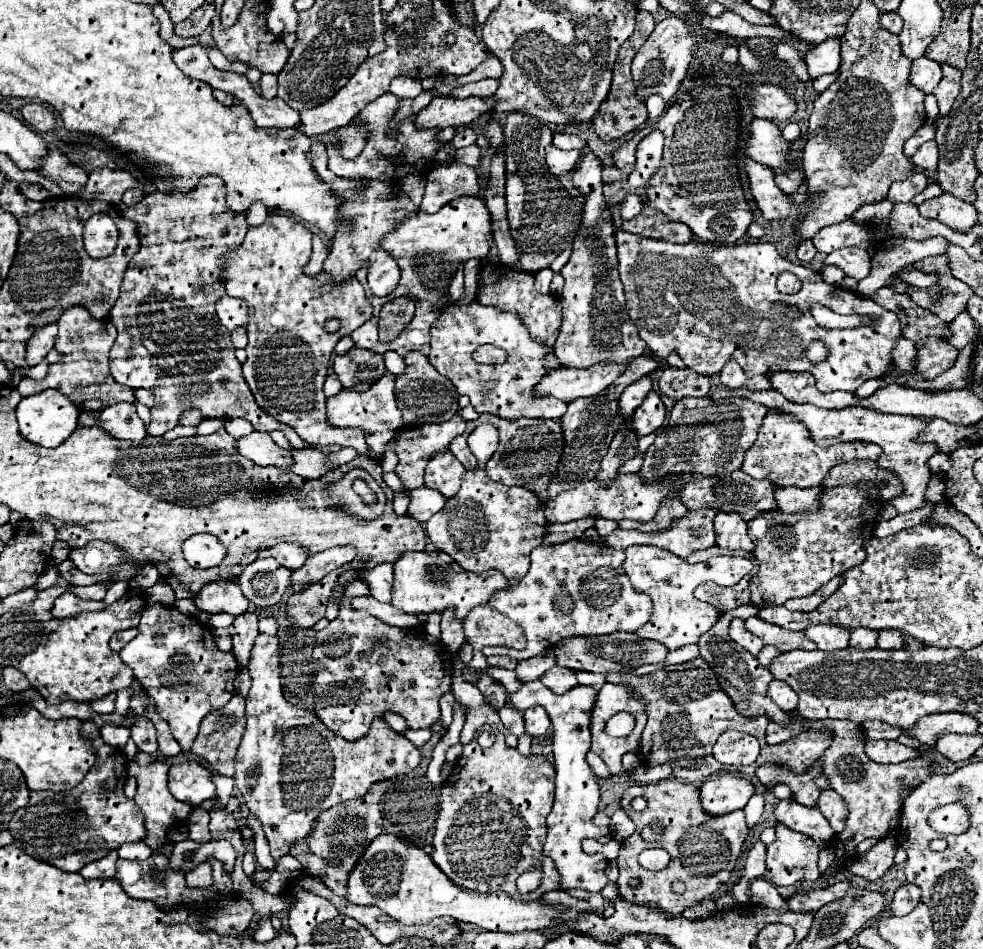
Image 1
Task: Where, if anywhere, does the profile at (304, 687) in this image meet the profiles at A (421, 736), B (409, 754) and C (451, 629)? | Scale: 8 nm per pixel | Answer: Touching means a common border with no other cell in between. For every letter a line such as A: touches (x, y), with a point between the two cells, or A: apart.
A: touches (418, 729)
B: touches (312, 709)
C: touches (446, 647)

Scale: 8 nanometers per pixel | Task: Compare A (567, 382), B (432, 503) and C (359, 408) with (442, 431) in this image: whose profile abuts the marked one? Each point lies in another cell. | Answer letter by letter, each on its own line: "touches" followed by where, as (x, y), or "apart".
A: apart
B: touches (415, 489)
C: touches (396, 432)

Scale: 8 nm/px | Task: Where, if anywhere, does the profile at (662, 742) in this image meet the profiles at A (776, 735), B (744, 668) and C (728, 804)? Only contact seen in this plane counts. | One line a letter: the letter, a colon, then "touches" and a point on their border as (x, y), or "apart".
A: touches (765, 731)
B: touches (729, 695)
C: touches (713, 776)

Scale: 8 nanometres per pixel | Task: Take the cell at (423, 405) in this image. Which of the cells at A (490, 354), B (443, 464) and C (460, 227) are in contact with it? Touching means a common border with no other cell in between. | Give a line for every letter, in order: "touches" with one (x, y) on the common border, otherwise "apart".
A: apart
B: apart
C: touches (414, 350)

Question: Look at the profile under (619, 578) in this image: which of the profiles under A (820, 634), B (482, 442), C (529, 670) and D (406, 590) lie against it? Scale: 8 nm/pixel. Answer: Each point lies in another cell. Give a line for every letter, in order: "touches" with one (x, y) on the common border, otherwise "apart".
A: apart
B: touches (529, 564)
C: touches (528, 658)
D: touches (495, 593)

